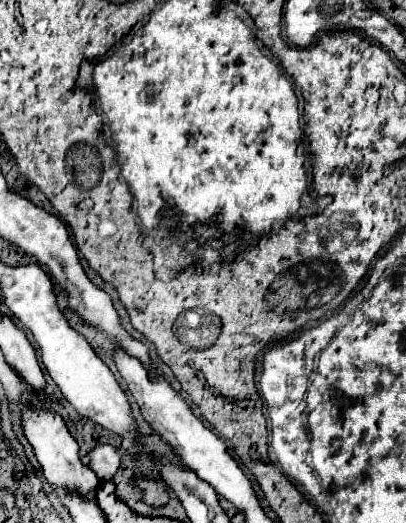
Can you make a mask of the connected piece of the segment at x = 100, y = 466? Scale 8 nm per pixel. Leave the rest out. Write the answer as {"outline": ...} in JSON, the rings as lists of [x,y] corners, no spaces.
{"outline":[[[96,443],[88,453],[88,467],[98,475],[100,481],[114,479],[118,467],[120,467],[120,453],[110,443]]]}

